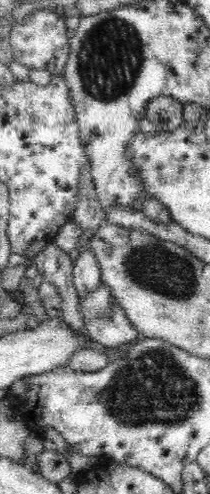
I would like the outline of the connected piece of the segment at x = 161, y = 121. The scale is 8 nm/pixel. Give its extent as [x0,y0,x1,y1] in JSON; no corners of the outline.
[144,96,184,131]

